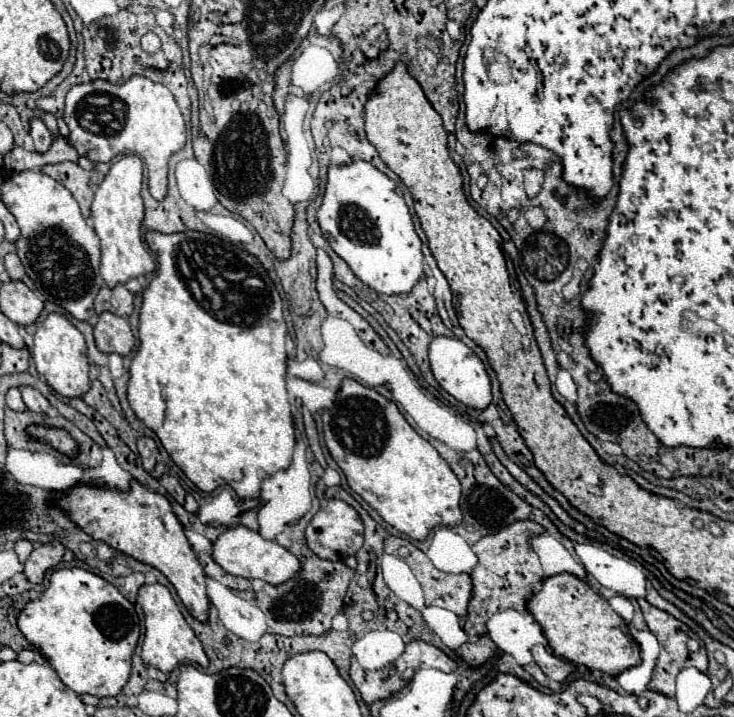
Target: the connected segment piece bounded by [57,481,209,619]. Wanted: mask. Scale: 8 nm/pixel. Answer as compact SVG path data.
M131 481L131 489L127 493L109 489L111 487L85 487L87 495L73 495L71 491L63 491L67 495L63 495L57 505L67 511L69 519L95 541L103 541L109 547L159 569L173 583L187 611L195 619L205 619L205 611L209 609L209 597L205 591L207 575L203 573L195 551L189 547L183 527L171 511L169 501L159 493L149 493L137 481Z

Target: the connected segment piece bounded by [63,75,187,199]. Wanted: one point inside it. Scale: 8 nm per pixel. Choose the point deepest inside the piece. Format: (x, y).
(140, 116)

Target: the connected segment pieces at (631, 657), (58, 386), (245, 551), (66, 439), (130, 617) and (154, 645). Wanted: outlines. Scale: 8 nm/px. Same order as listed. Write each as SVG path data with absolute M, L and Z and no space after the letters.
M561 573L547 577L539 593L527 603L529 613L537 619L555 655L569 659L575 665L587 665L607 675L619 675L641 663L639 647L633 643L625 621L601 599L583 579Z
M51 313L35 331L35 345L33 345L33 361L39 371L47 379L47 383L63 397L75 399L83 397L91 389L89 381L89 357L85 339L63 315Z
M245 525L231 527L223 535L219 535L217 541L213 543L211 557L219 567L223 567L231 575L247 577L247 579L257 577L257 579L263 579L265 583L271 583L271 585L285 583L285 579L291 579L301 569L297 559L287 549L283 549L275 541L261 539L261 535L257 535L257 531L249 531Z
M29 425L27 433L33 439L41 439L45 443L49 443L53 449L57 449L59 453L67 455L67 457L77 457L79 455L79 445L77 441L65 431L65 429L57 429L57 427L43 427L43 425Z
M79 567L55 571L41 597L25 605L17 625L75 693L111 697L127 683L131 655L141 633L139 617L135 607L99 575Z
M161 583L143 585L137 595L137 603L143 607L145 613L145 639L141 647L141 659L145 665L157 667L163 673L171 673L181 663L197 663L199 667L207 667L209 659L201 647L201 641L187 625L185 617L181 615L177 603L173 601L169 589Z

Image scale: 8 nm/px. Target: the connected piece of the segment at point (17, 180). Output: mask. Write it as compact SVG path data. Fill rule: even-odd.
M29 169L9 175L1 185L1 201L15 215L21 237L15 241L15 253L19 255L27 275L35 283L39 295L51 301L75 319L89 321L93 317L93 299L105 285L99 275L99 239L93 227L85 221L77 201L65 189L63 183Z

